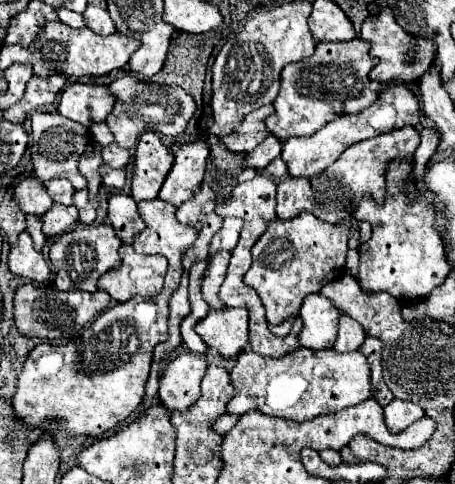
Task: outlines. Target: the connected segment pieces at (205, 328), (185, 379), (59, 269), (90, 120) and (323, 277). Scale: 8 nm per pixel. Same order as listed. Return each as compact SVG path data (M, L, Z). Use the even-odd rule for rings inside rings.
M224 308L212 310L206 318L196 324L196 334L206 346L216 348L220 356L234 358L248 344L248 310L246 308Z
M192 352L170 360L160 378L160 402L170 410L188 410L200 398L200 380L206 366L206 358Z
M98 224L98 226L78 226L72 232L62 234L52 246L50 246L50 262L54 264L54 286L58 290L86 290L96 292L98 278L108 272L110 268L120 266L120 238L116 236L114 228L110 224Z
M74 82L62 92L58 112L82 126L90 128L94 122L104 122L110 114L114 100L106 86L90 86Z
M300 212L290 220L274 218L268 222L266 232L252 246L252 266L244 276L244 282L258 292L268 322L282 324L284 318L298 314L308 294L320 292L322 286L340 278L346 270L348 240L358 236L360 232L354 226L322 222L310 212Z

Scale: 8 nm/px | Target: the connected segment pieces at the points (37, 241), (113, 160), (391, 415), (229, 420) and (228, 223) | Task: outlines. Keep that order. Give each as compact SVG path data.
M26 216L26 232L32 236L34 248L42 250L44 242L46 242L46 236L42 232L42 220L40 220L40 216Z
M108 144L102 148L102 160L110 168L126 168L126 164L130 162L130 150L124 150L116 144Z
M392 400L388 406L384 406L384 416L386 416L388 428L398 432L402 428L408 428L412 422L420 420L424 416L424 410L412 402Z
M224 414L220 420L216 420L214 430L220 432L220 434L226 434L236 422L238 422L238 416L234 416L234 414Z
M226 218L222 228L212 238L210 242L210 258L216 254L216 252L222 252L222 250L232 250L236 244L238 244L238 236L240 236L240 222L238 218Z

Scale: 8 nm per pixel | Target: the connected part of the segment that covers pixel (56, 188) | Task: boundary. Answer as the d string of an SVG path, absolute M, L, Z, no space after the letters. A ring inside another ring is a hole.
M48 180L48 182L44 182L44 188L52 196L54 202L64 204L64 206L72 204L74 190L72 190L72 184L68 180Z

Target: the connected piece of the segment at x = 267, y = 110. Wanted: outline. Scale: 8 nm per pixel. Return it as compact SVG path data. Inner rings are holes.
M266 104L266 106L250 112L232 134L222 138L224 146L236 154L252 152L270 134L268 128L264 126L266 116L270 116L270 114L272 114L272 104Z

